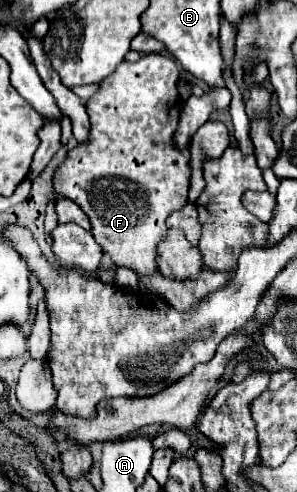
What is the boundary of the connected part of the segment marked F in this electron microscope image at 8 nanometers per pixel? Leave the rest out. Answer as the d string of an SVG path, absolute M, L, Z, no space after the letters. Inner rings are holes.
M144 54L138 62L122 62L108 78L102 80L98 96L86 102L90 116L90 140L76 144L68 152L68 160L58 168L54 176L54 188L58 194L76 202L90 218L92 234L106 254L112 256L116 266L126 266L138 276L158 272L156 246L166 238L166 218L172 210L182 208L188 202L188 148L176 150L170 140L180 118L180 98L176 84L180 80L178 64L168 54Z

